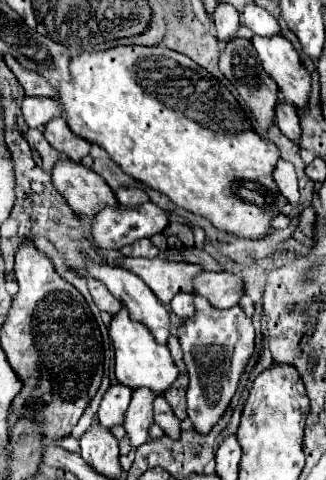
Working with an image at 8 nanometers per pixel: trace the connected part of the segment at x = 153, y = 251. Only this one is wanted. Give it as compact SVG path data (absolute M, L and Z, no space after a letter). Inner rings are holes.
M138 240L126 248L120 248L122 256L136 256L136 258L154 258L158 256L158 248L150 240Z

